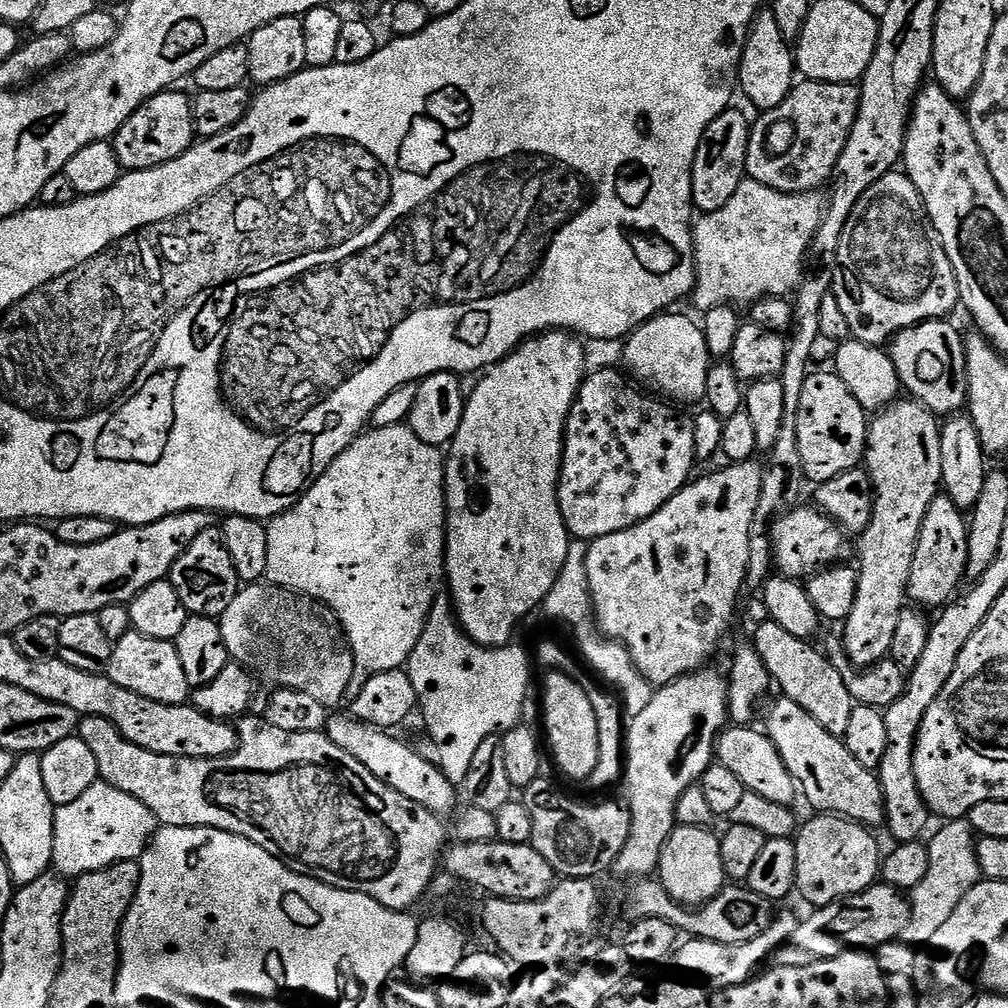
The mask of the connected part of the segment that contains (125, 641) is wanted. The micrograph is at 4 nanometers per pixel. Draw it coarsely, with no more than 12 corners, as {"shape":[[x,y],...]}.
{"shape":[[130,630],[106,675],[154,702],[188,704],[175,643]]}

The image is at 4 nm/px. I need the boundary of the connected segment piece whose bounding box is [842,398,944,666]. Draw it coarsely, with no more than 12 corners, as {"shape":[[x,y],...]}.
{"shape":[[915,399],[871,421],[872,521],[843,621],[877,664],[906,612],[944,483],[942,424]]}

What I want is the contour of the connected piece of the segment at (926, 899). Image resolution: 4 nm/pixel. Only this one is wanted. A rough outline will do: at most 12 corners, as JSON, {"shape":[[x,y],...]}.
{"shape":[[964,818],[929,841],[930,870],[910,892],[899,941],[874,955],[890,978],[910,971],[982,878]]}

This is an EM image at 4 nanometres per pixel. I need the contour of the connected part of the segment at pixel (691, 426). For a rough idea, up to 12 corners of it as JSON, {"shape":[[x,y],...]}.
{"shape":[[588,372],[560,502],[585,542],[693,479],[696,421]]}

